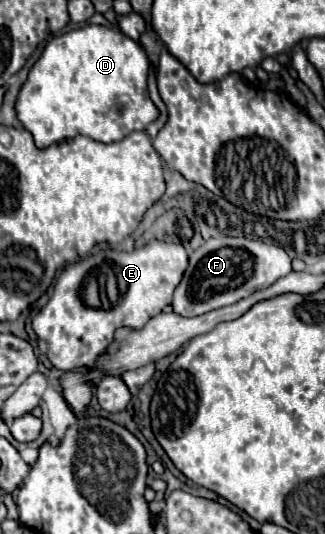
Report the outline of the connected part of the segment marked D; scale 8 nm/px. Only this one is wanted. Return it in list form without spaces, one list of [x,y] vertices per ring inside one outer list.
[[[86,25],[68,31],[54,37],[32,67],[16,101],[18,121],[32,133],[40,149],[74,135],[88,135],[90,139],[102,143],[122,141],[132,131],[144,131],[160,115],[148,95],[148,69],[150,59],[142,45],[116,29],[104,25]]]

